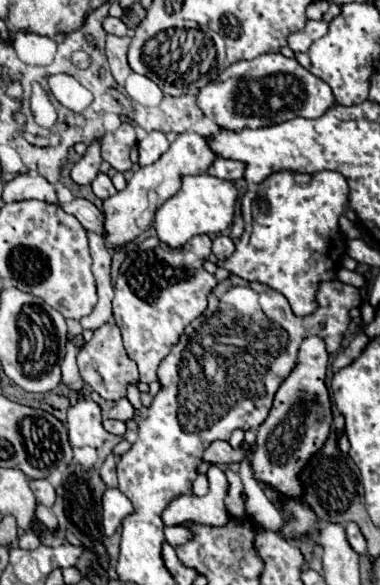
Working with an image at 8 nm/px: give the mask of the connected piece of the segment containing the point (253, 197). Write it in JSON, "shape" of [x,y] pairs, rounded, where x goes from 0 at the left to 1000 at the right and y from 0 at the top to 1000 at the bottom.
{"shape":[[[726,292],[679,316],[658,316],[637,337],[637,371],[658,381],[647,398],[621,415],[621,429],[595,446],[574,446],[579,456],[647,477],[679,480],[742,501],[779,538],[816,538],[832,528],[832,494],[842,480],[879,477],[889,446],[911,429],[911,412],[889,391],[889,371],[916,354],[916,313],[889,292],[837,292],[837,296],[774,296]]]}

